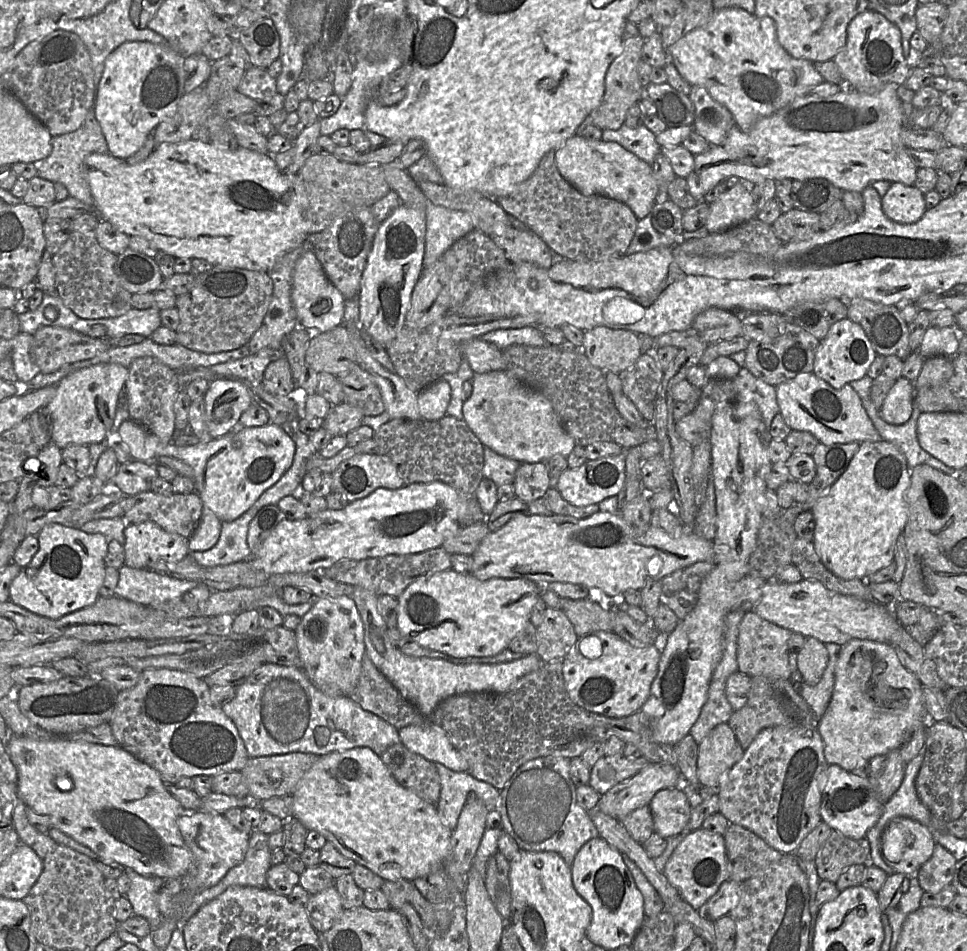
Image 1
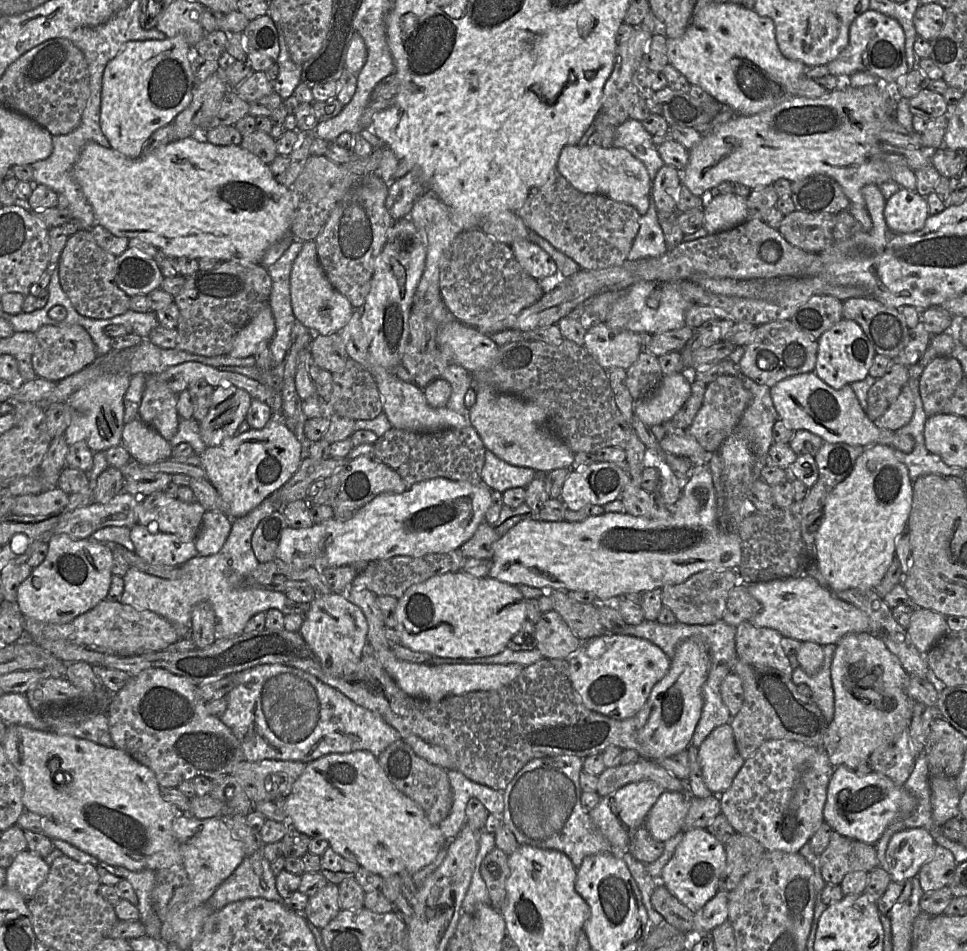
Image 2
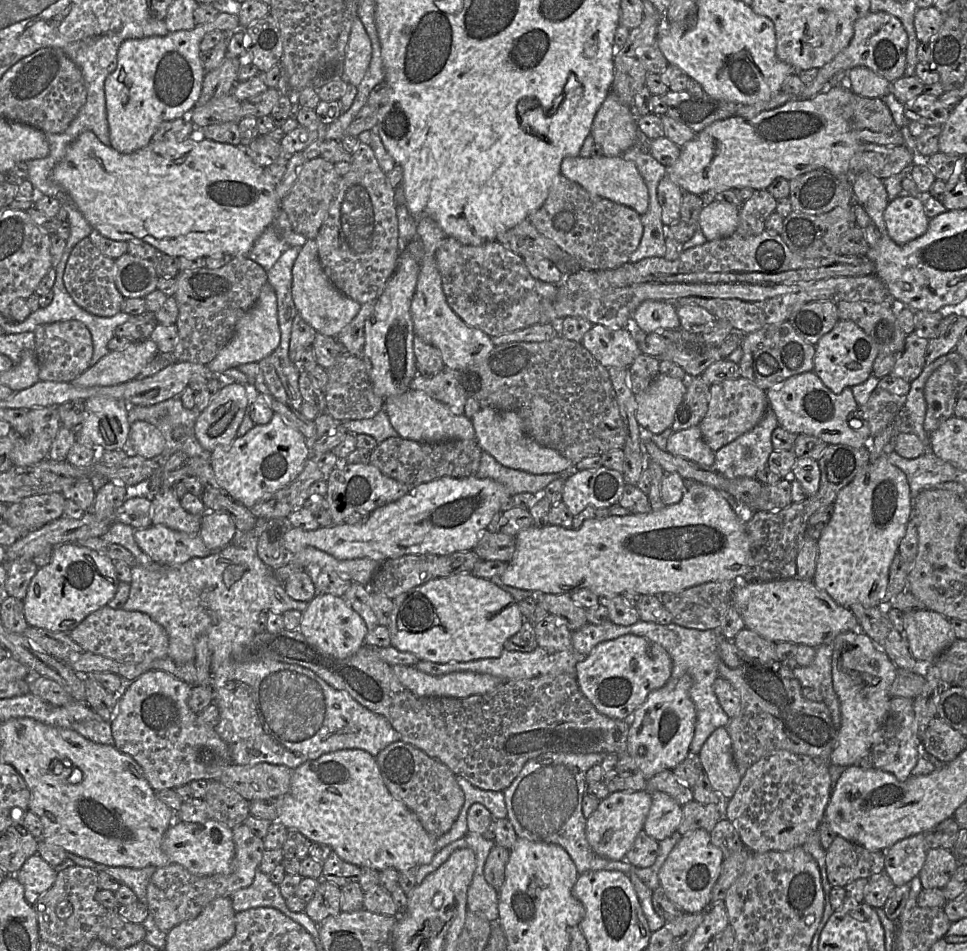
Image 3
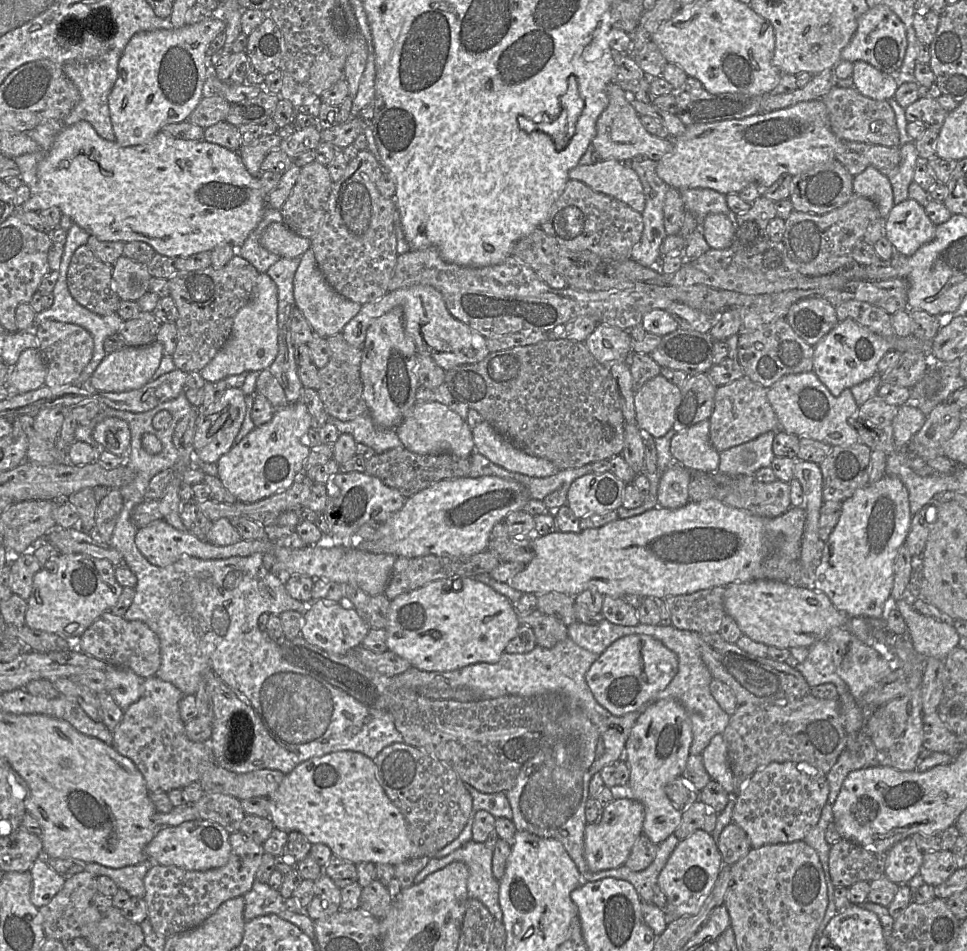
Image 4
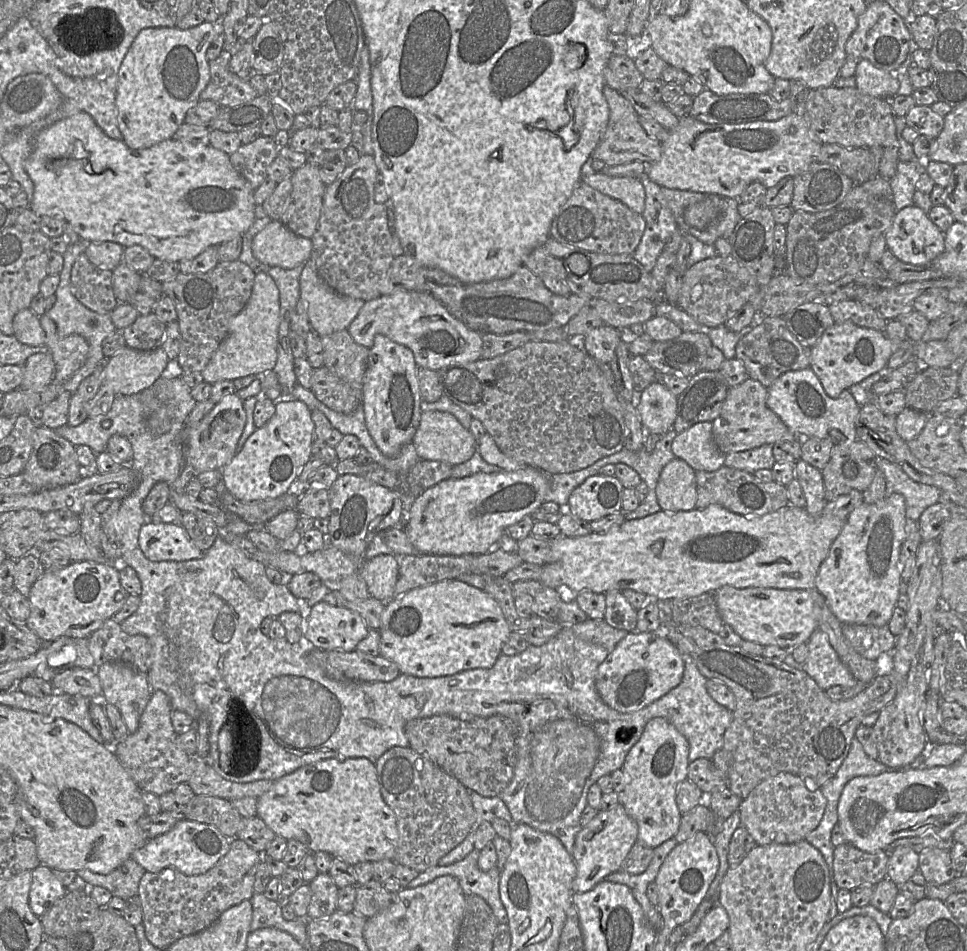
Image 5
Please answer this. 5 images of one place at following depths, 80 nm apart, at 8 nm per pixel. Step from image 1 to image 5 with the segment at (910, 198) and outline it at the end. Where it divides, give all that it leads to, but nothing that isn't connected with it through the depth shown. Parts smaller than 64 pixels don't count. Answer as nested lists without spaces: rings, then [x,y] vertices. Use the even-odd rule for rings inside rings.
[[[916,205],[896,211],[892,225],[884,233],[888,248],[902,262],[929,266],[945,248],[945,236],[929,218],[928,213]]]

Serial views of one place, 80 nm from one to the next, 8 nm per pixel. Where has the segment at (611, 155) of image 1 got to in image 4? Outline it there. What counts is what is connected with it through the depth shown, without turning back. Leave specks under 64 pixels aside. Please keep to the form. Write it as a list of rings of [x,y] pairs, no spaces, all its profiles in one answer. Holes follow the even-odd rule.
[[[609,159],[588,165],[578,164],[569,171],[569,178],[620,200],[639,213],[644,211],[645,195],[642,183],[627,162]]]

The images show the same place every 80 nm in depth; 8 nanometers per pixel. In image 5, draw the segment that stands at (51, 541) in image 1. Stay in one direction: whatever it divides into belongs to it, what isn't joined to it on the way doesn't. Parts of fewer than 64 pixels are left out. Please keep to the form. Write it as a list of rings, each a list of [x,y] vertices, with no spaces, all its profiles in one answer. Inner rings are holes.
[[[75,561],[61,569],[46,571],[33,584],[28,596],[30,615],[25,623],[43,643],[61,637],[88,638],[123,607],[128,596],[120,585],[114,562]]]

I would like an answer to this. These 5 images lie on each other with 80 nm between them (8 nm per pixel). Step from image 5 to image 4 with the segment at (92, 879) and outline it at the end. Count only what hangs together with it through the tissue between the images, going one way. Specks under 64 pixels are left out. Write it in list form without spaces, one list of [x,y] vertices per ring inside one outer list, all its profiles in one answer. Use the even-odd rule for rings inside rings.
[[[149,860],[118,869],[105,867],[97,863],[88,863],[85,865],[84,870],[96,877],[108,876],[119,889],[125,890],[131,898],[144,899],[144,878],[153,866],[154,863]]]

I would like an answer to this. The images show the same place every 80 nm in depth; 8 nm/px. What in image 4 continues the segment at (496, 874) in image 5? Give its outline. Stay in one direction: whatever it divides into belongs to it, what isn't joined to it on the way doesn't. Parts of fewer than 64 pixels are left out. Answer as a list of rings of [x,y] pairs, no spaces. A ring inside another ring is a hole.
[[[473,840],[442,858],[431,858],[414,878],[414,884],[422,882],[429,874],[444,868],[451,862],[463,862],[469,869],[467,879],[468,898],[481,901],[494,919],[501,921],[503,912],[499,904],[499,881],[492,873],[492,850],[484,843]]]

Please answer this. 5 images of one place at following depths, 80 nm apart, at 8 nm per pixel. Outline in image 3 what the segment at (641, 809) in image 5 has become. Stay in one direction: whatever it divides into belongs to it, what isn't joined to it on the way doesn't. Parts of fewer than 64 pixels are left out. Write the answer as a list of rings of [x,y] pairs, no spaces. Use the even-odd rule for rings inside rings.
[[[688,675],[678,680],[669,679],[665,686],[652,691],[632,714],[626,753],[646,777],[664,770],[672,771],[690,751],[696,722],[696,711],[690,698],[691,685],[692,680]],[[654,791],[651,797],[652,804],[643,830],[651,838],[660,842],[677,831],[682,821],[682,806],[663,792]]]

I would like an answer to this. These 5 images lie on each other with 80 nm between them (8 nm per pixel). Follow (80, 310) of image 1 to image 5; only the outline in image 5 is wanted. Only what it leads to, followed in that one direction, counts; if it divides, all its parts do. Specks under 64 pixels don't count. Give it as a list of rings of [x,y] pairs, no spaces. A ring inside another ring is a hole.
[[[84,252],[72,266],[70,286],[77,300],[96,313],[110,314],[119,303],[113,290],[113,271],[98,268]]]

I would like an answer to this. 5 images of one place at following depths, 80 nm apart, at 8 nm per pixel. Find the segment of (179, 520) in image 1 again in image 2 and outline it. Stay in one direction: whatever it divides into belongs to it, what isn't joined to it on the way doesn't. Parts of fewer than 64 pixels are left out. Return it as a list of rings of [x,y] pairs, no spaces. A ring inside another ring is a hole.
[[[161,491],[139,498],[136,521],[138,525],[148,526],[153,533],[167,532],[184,541],[194,541],[204,512],[198,501],[185,503]]]

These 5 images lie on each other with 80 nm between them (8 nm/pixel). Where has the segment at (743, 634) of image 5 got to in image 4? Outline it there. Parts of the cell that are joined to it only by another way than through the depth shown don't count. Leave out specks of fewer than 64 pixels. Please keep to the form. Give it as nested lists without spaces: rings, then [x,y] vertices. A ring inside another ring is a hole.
[[[757,579],[742,583],[731,583],[725,586],[724,608],[739,626],[742,634],[767,646],[791,649],[810,647],[820,640],[826,640],[834,627],[846,627],[849,617],[838,610],[826,594],[814,588],[795,586],[778,580]]]

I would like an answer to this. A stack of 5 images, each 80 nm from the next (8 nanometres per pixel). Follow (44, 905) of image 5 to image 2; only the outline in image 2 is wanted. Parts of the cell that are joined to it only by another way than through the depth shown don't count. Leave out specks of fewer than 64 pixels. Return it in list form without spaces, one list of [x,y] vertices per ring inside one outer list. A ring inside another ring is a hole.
[[[28,849],[24,850],[6,868],[5,885],[28,901],[45,882],[49,869],[50,865],[43,858]]]

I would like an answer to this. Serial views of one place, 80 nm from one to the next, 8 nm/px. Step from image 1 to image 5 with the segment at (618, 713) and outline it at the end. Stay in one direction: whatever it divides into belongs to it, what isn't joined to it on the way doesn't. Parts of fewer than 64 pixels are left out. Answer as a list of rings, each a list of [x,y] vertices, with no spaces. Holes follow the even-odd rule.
[[[630,632],[597,668],[595,686],[601,699],[619,713],[642,709],[675,688],[682,680],[684,662],[677,647],[657,632]]]

